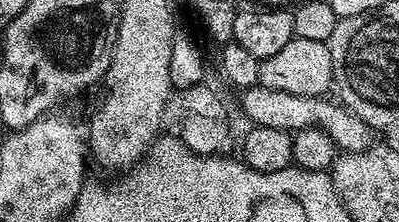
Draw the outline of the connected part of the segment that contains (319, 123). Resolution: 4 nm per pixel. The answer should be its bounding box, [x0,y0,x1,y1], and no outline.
[242,86,373,152]

